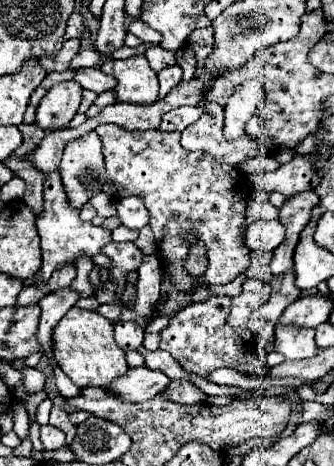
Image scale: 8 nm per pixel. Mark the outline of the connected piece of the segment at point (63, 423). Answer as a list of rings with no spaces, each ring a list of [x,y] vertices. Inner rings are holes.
[[[54,406],[52,412],[50,412],[50,424],[54,424],[56,428],[60,428],[66,434],[66,444],[70,446],[70,442],[74,440],[74,434],[76,434],[76,426],[70,422],[68,412],[64,412],[62,408]]]

